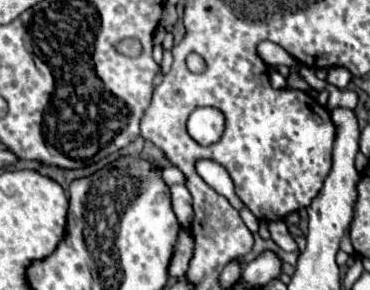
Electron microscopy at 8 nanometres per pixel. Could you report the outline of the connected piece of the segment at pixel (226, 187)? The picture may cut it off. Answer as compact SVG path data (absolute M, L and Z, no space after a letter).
M197 159L195 161L195 171L199 173L199 177L213 187L217 193L221 193L237 211L243 209L243 203L237 195L235 195L235 185L227 173L227 169L211 159Z

